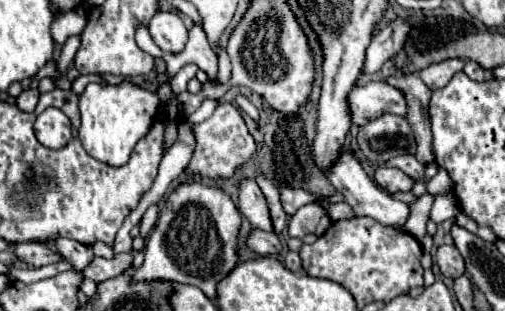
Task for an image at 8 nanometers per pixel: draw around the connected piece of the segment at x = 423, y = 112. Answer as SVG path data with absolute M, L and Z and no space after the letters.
M395 72L393 76L387 78L387 84L393 88L399 88L407 96L407 116L405 120L411 124L415 140L417 140L417 160L421 164L427 164L433 160L433 150L431 150L431 122L429 122L429 96L431 90L421 82L417 74L403 74Z

